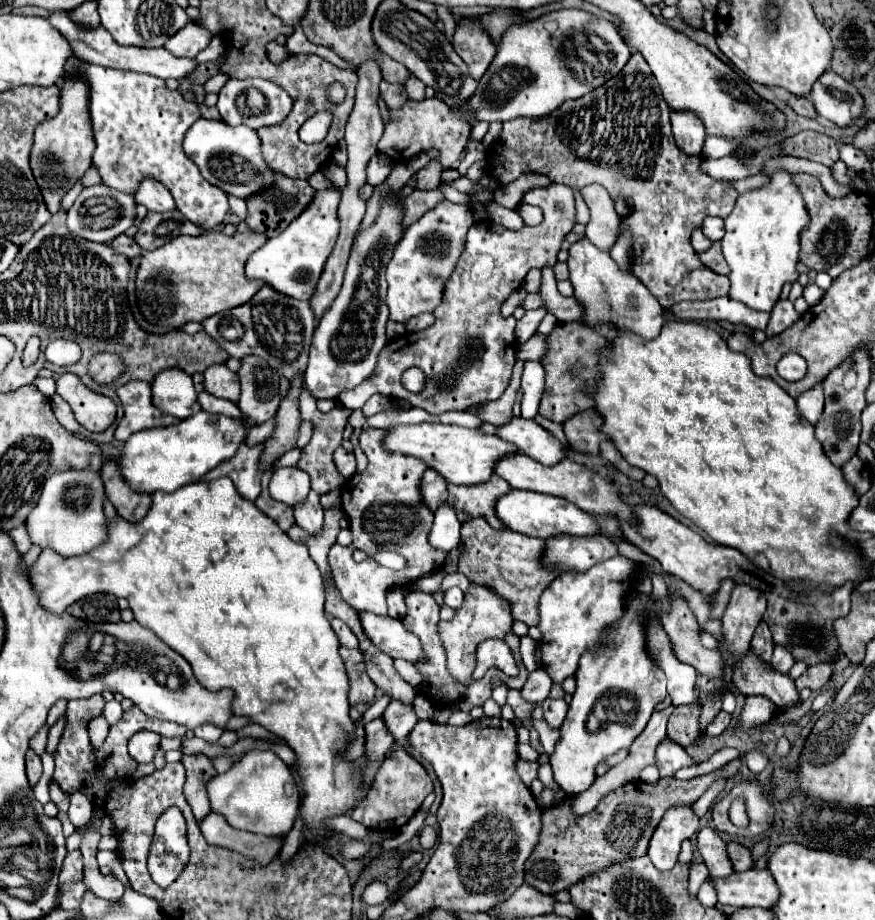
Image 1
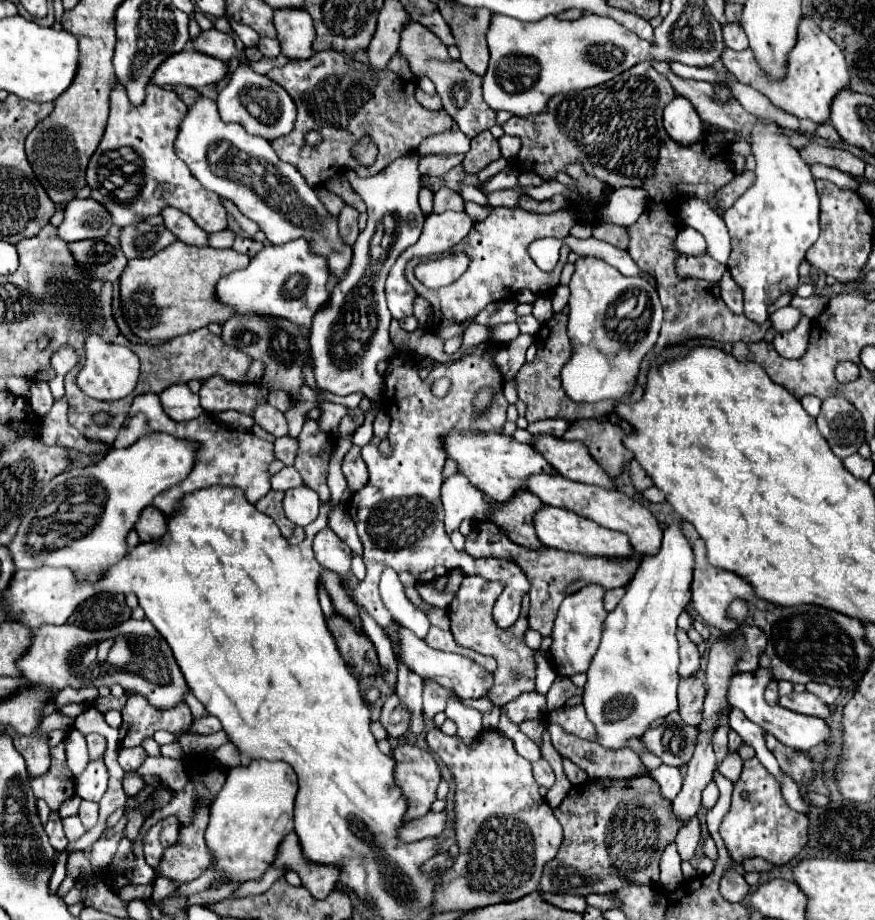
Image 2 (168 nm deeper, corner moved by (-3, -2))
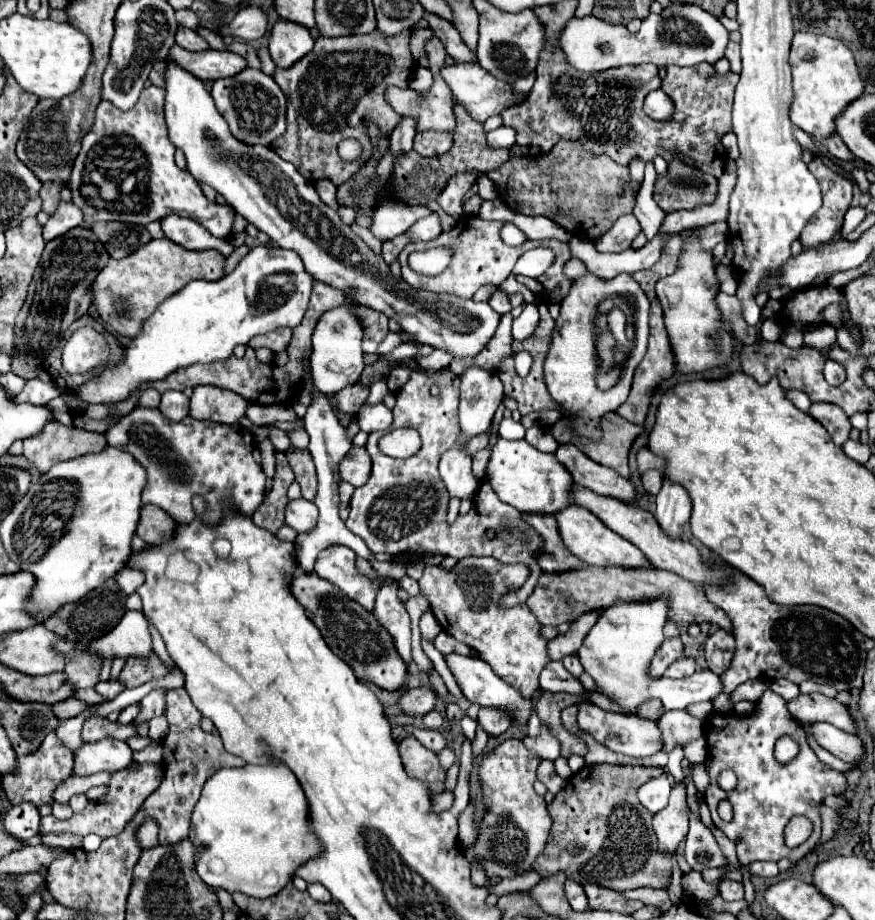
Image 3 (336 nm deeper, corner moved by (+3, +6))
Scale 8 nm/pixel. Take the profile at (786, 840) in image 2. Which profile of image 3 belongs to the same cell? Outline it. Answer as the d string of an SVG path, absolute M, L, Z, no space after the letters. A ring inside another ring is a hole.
M766 690L756 704L760 706L756 718L744 718L738 714L720 714L712 720L706 718L706 740L712 762L708 768L710 786L706 790L706 802L710 806L714 826L718 826L736 844L738 860L744 866L756 860L778 862L782 858L798 862L820 840L820 814L814 804L820 804L822 798L828 794L844 792L846 780L838 770L832 770L816 758L814 750L806 740L804 730L788 714L786 700L782 696L774 694L772 690ZM784 734L792 736L800 746L798 756L786 766L774 760L774 742ZM724 768L730 768L738 776L738 786L732 792L724 792L718 786L718 774ZM724 798L730 800L734 808L732 822L724 822L716 812L718 802ZM794 816L806 816L814 824L814 830L804 844L800 844L798 848L788 848L784 844L784 828Z

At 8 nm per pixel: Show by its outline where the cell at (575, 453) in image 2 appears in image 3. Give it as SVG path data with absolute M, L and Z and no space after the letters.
M560 444L556 450L556 458L566 466L576 484L590 488L596 494L614 496L624 502L634 502L636 492L630 480L626 480L612 468L596 464L584 452L576 450L574 444Z

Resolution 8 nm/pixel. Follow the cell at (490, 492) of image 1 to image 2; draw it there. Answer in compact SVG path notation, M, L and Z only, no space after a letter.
M518 492L510 502L492 502L490 520L500 526L514 544L528 550L538 550L542 548L542 542L534 530L534 514L542 506L542 500L532 492Z

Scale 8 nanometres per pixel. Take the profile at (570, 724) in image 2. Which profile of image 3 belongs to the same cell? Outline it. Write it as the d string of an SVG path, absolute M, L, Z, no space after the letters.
M578 702L578 726L586 734L590 734L596 742L604 744L606 748L632 756L632 758L646 758L656 752L660 752L660 730L656 730L656 722L638 718L638 716L624 716L624 714L614 714L614 712L604 712L592 702Z

